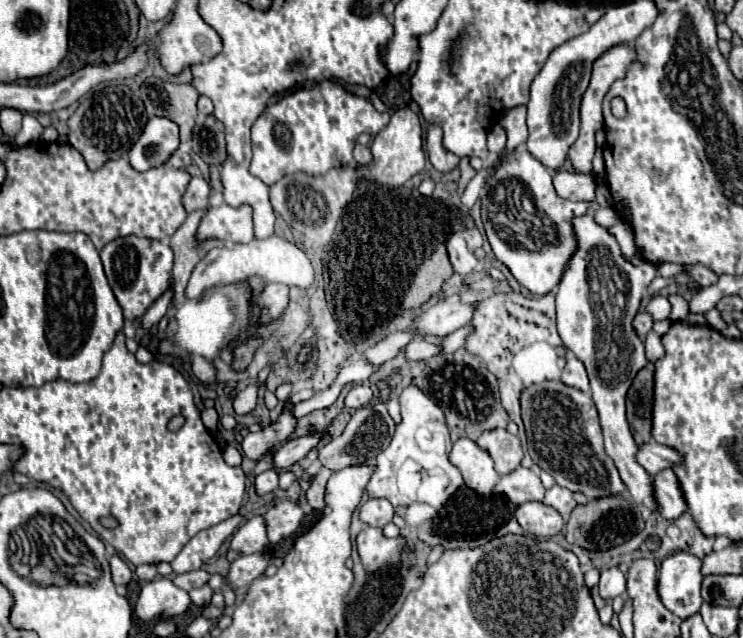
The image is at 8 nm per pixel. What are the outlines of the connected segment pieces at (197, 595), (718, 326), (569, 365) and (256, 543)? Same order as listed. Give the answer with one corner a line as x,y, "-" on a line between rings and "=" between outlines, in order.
208,584
202,586
202,588
196,588
196,590
190,592
190,598
192,598
194,604
198,604
198,606
206,606
206,604
211,603
212,588
210,588
=
713,308
707,312
707,322
710,324
710,327
718,331
724,330
727,326
721,317
721,312
717,308
=
570,356
568,362
566,362
566,368
562,372
562,382
566,386
572,386
572,388
578,388
582,392
590,392
590,384
588,384
588,376
586,376
586,368
584,364
576,358
576,356
=
254,516
234,532
230,550
246,556
246,554
254,554
256,550
266,548
266,544
268,544
268,538
266,538
264,520
262,516

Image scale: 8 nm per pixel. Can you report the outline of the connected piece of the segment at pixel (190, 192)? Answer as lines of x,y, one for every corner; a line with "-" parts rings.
192,178
182,196
182,206
186,212
208,208
208,182
204,178

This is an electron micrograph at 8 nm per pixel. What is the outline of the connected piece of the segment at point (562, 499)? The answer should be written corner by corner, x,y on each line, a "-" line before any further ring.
554,486
554,488
546,490
546,496
544,496
542,502
548,504
548,506
552,506
554,510
558,510
564,520
576,508
576,500
572,498
572,492
568,488
562,488
562,486

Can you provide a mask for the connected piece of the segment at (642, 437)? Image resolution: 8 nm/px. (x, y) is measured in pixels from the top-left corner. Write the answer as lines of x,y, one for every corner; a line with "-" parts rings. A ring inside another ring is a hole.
648,362
644,370
634,378
628,398
626,414
632,436
638,446
652,440
652,408
654,408
654,364

